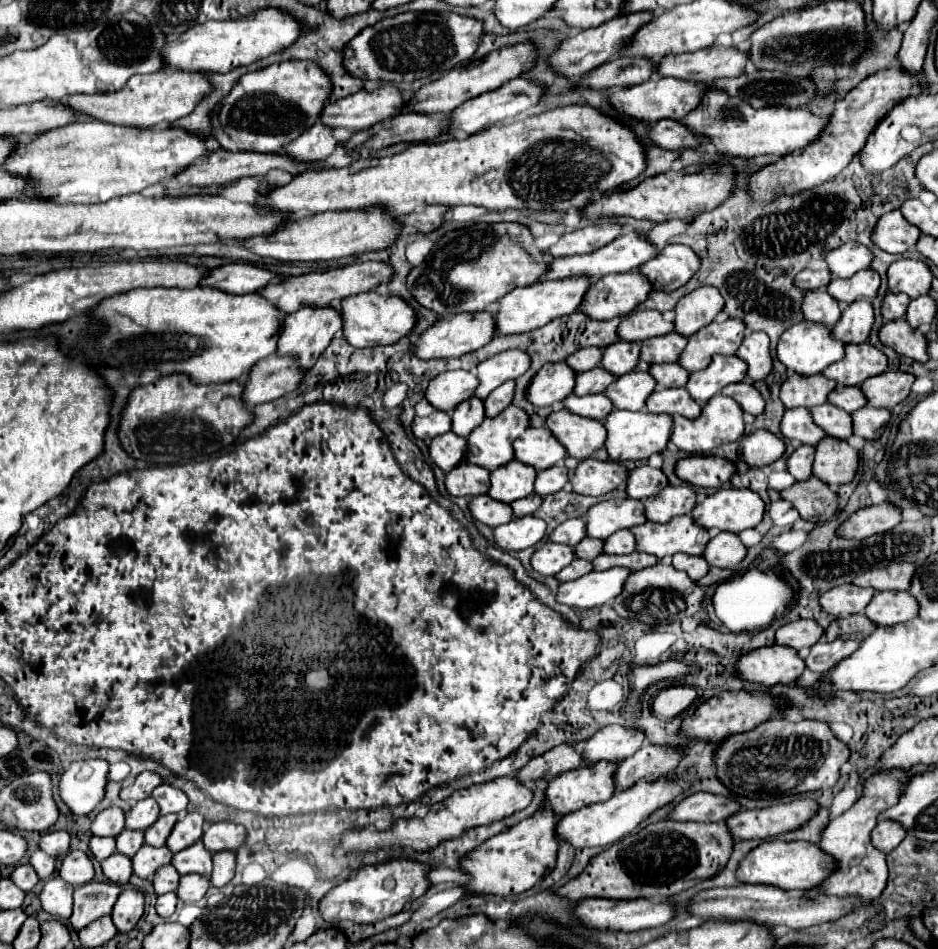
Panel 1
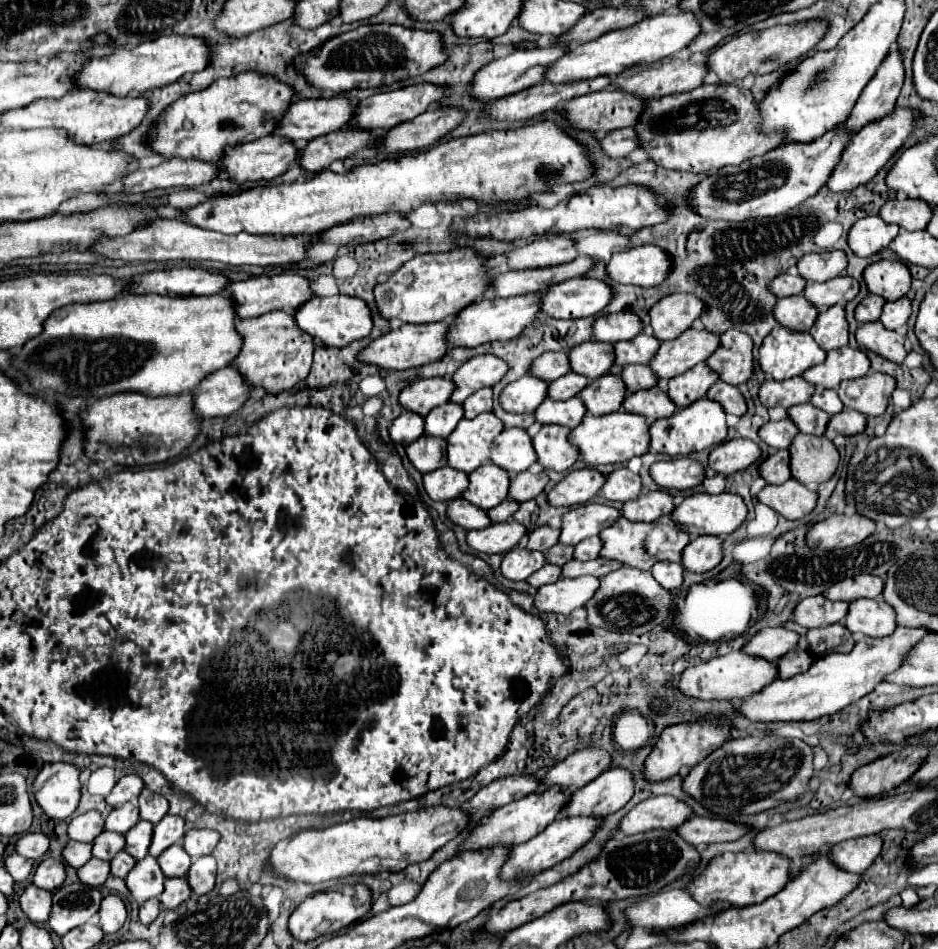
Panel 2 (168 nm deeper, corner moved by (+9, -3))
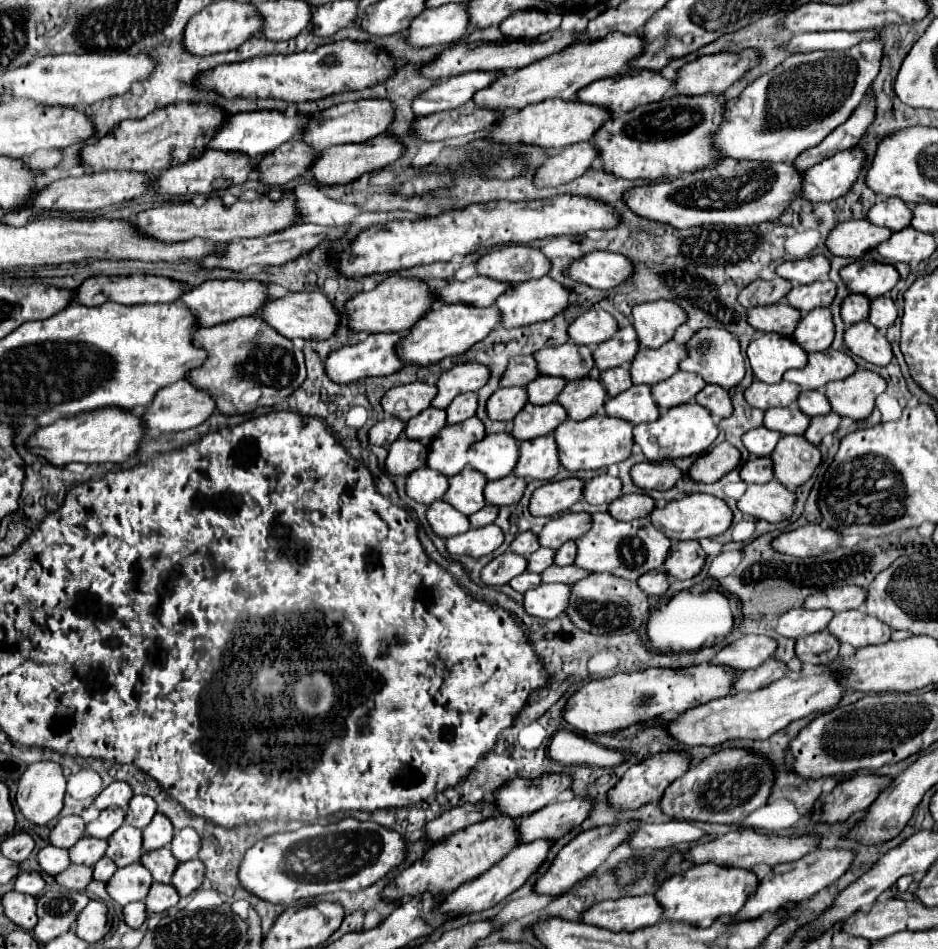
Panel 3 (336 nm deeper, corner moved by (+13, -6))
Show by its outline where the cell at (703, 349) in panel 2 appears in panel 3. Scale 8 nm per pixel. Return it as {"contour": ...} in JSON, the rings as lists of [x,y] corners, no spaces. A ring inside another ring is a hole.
{"contour":[[[669,341],[659,349],[639,349],[629,373],[633,385],[655,385],[677,373],[681,359],[685,359],[685,345]]]}

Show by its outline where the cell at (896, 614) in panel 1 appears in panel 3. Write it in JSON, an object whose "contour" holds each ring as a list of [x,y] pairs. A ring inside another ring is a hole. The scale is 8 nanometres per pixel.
{"contour":[[[859,609],[837,613],[829,623],[829,631],[839,643],[849,643],[855,649],[879,645],[891,639],[891,629],[885,623]]]}

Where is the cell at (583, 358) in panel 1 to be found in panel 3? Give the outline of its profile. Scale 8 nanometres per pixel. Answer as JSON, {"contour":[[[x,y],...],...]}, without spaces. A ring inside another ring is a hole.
{"contour":[[[519,355],[517,359],[509,361],[509,367],[501,375],[501,387],[513,387],[513,385],[527,385],[537,377],[537,365],[535,359],[529,355]]]}

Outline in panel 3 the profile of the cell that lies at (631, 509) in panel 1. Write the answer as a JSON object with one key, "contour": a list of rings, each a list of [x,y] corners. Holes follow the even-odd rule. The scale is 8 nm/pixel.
{"contour":[[[563,513],[559,517],[553,517],[545,523],[545,527],[537,533],[537,539],[541,547],[557,549],[565,541],[573,541],[587,533],[591,527],[591,515],[589,513]]]}

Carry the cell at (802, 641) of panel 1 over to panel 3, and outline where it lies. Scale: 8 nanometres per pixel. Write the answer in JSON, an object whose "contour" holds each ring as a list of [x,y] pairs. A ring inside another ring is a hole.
{"contour":[[[745,635],[727,647],[723,647],[711,665],[723,665],[733,671],[757,669],[765,659],[769,659],[777,649],[777,641],[765,635]]]}

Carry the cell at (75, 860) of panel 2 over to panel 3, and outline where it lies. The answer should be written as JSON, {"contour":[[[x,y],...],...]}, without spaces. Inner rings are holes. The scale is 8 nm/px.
{"contour":[[[53,845],[39,849],[37,863],[39,863],[39,869],[43,873],[49,873],[49,875],[57,875],[71,865],[69,853],[65,849],[59,849],[59,847],[53,847]]]}

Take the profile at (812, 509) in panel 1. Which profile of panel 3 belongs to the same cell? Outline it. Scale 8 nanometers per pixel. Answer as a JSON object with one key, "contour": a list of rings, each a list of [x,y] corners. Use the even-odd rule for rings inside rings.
{"contour":[[[777,479],[765,485],[749,485],[745,495],[737,501],[737,509],[755,519],[779,523],[791,517],[795,505],[795,493],[785,489]]]}

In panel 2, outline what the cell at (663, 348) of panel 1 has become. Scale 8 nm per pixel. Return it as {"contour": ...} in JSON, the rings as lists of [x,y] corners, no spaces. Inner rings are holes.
{"contour":[[[639,334],[629,342],[617,342],[615,344],[615,364],[649,364],[653,356],[657,354],[661,342],[655,340],[655,336]]]}

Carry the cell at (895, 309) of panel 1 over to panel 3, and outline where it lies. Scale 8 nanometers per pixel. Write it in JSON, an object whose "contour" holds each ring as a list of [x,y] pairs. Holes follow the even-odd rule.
{"contour":[[[851,293],[841,305],[841,319],[845,325],[859,323],[869,315],[869,299],[861,293]]]}

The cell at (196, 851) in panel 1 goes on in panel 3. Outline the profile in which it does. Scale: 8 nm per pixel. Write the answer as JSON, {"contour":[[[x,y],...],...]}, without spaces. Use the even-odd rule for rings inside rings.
{"contour":[[[161,847],[157,851],[149,851],[141,855],[141,865],[147,867],[155,881],[171,883],[171,875],[177,869],[177,859],[171,855],[169,847]]]}

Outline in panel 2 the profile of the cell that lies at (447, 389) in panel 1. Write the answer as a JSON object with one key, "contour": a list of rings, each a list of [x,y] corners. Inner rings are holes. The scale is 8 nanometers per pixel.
{"contour":[[[419,378],[399,394],[401,406],[421,414],[423,418],[437,406],[449,402],[455,384],[447,378]]]}

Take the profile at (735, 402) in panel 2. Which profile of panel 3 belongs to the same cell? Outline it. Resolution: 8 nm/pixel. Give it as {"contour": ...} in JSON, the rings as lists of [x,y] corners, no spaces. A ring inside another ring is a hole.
{"contour":[[[705,385],[703,391],[699,391],[699,395],[695,397],[695,401],[699,405],[703,405],[705,409],[709,409],[709,413],[713,417],[727,417],[729,413],[733,413],[733,405],[731,405],[731,399],[729,399],[729,393],[719,387],[719,385]]]}

